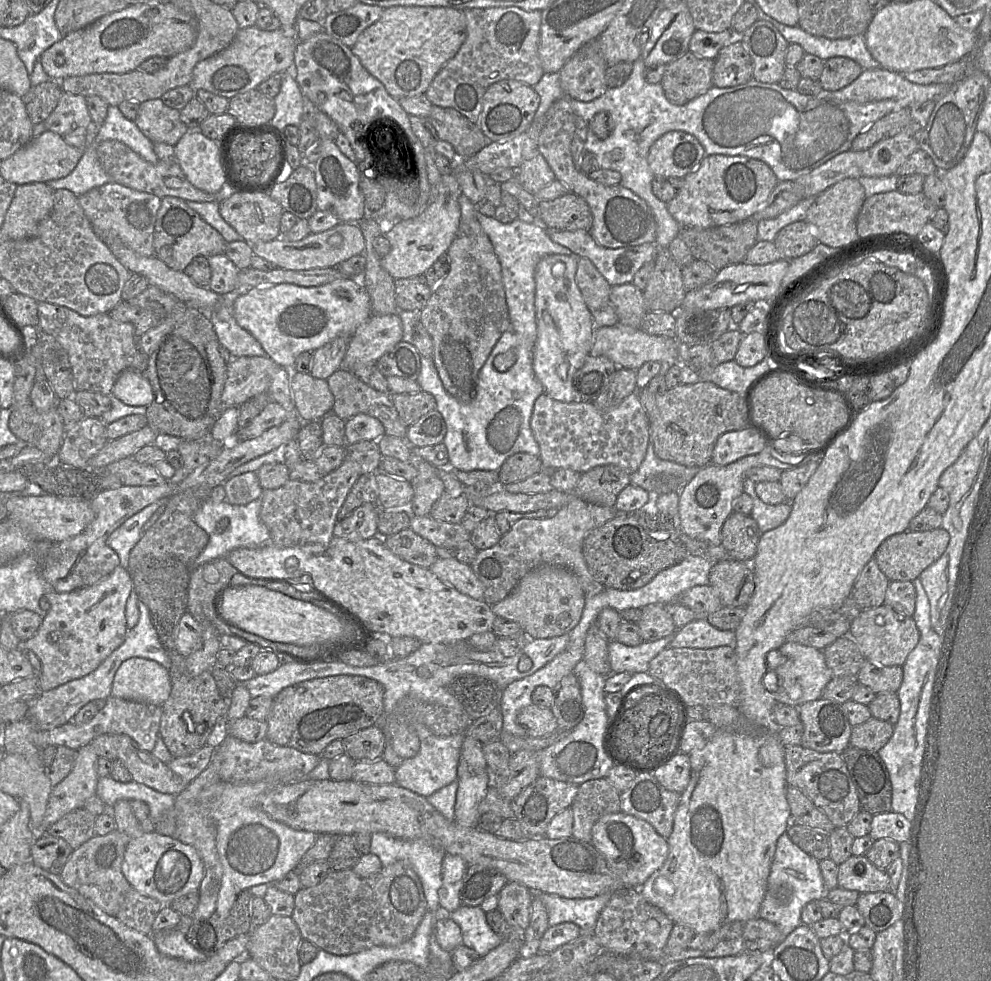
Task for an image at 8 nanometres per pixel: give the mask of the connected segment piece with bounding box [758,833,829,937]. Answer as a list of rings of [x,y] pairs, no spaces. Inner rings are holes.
[[[787,833],[782,834],[776,845],[774,859],[768,877],[767,890],[760,906],[759,917],[777,925],[783,937],[802,924],[803,907],[827,897],[827,890],[819,861],[801,850]]]

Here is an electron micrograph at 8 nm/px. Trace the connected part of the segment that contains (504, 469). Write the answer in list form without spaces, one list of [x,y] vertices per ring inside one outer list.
[[[516,453],[503,463],[498,470],[499,488],[507,484],[523,481],[544,470],[539,456],[528,453]]]

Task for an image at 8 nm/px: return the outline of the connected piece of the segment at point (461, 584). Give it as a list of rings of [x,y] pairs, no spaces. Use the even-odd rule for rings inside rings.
[[[455,557],[438,558],[429,570],[460,593],[476,600],[484,600],[484,586],[470,565],[459,562]]]

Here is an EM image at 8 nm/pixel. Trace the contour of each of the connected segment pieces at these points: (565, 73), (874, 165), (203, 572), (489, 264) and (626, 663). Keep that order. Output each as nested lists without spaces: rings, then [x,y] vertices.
[[[598,40],[584,44],[559,72],[560,86],[565,96],[582,102],[590,102],[601,96],[608,89],[606,68]]]
[[[900,133],[893,137],[882,139],[863,151],[849,150],[840,153],[794,181],[802,186],[803,199],[815,197],[830,186],[847,178],[860,179],[862,177],[888,177],[895,175],[908,157],[917,150],[919,150],[919,144],[914,135]]]
[[[220,558],[199,565],[190,576],[187,611],[201,625],[212,625],[220,636],[231,632],[229,623],[218,614],[217,598],[236,573],[226,558]]]
[[[476,217],[470,221],[460,221],[457,233],[446,254],[449,258],[449,269],[433,289],[430,299],[420,310],[419,316],[432,339],[432,359],[445,390],[459,402],[469,403],[475,397],[481,368],[497,341],[510,326],[509,312],[500,262],[489,237]]]
[[[674,635],[654,642],[645,642],[635,647],[626,646],[618,641],[608,642],[608,657],[612,673],[648,672],[650,661],[669,646]]]

